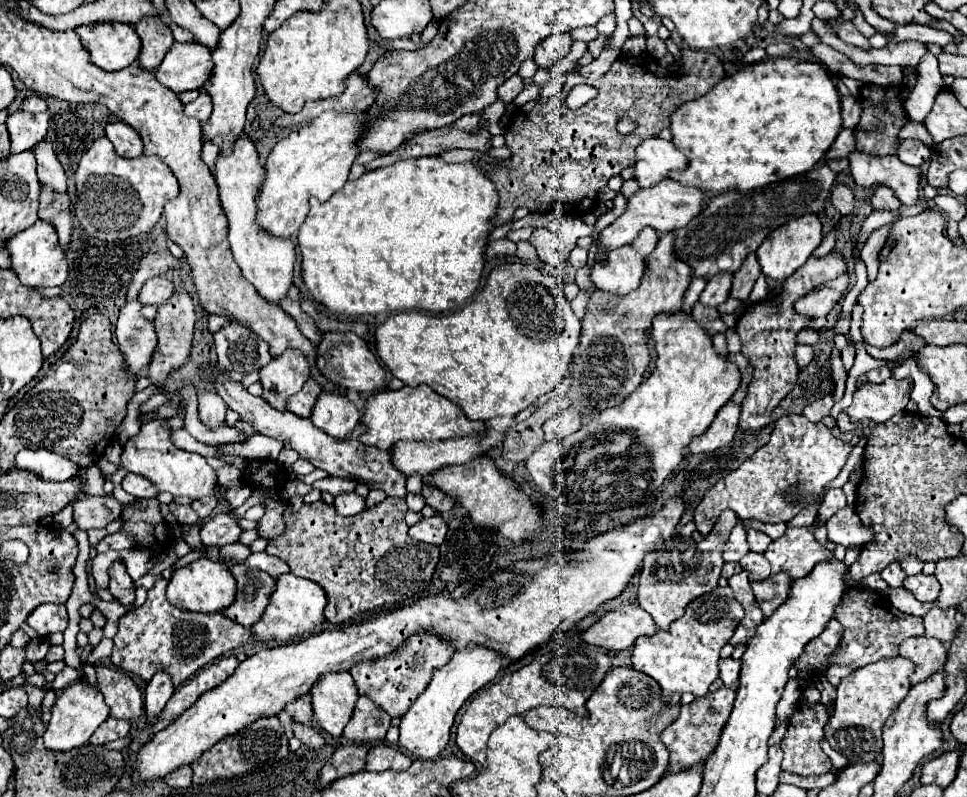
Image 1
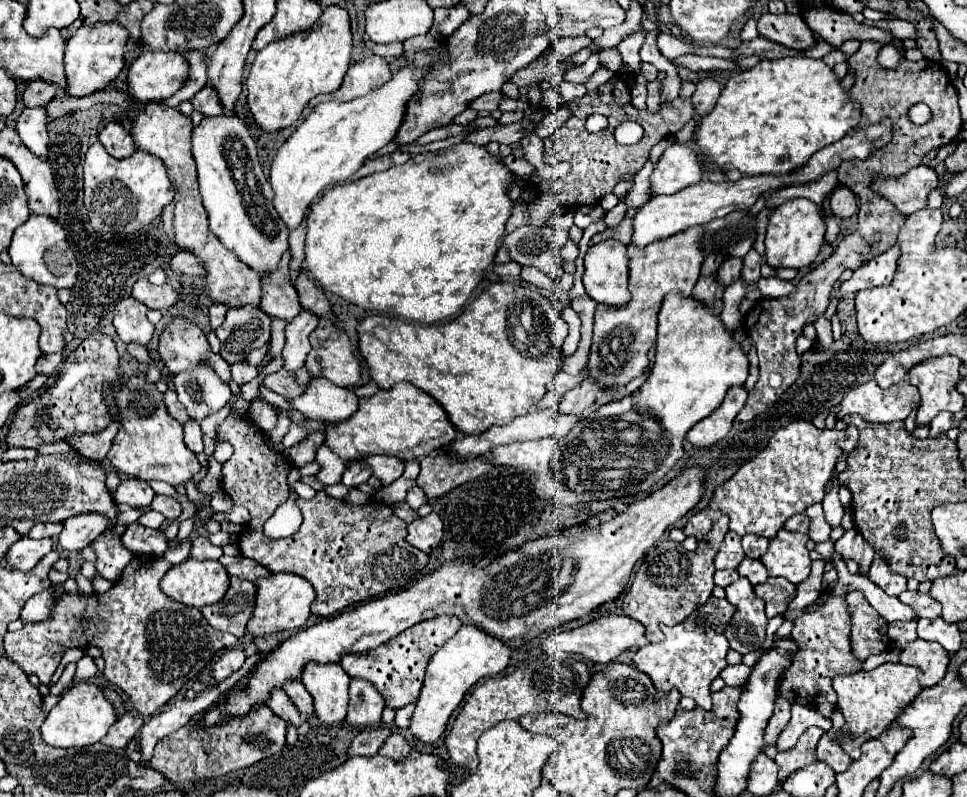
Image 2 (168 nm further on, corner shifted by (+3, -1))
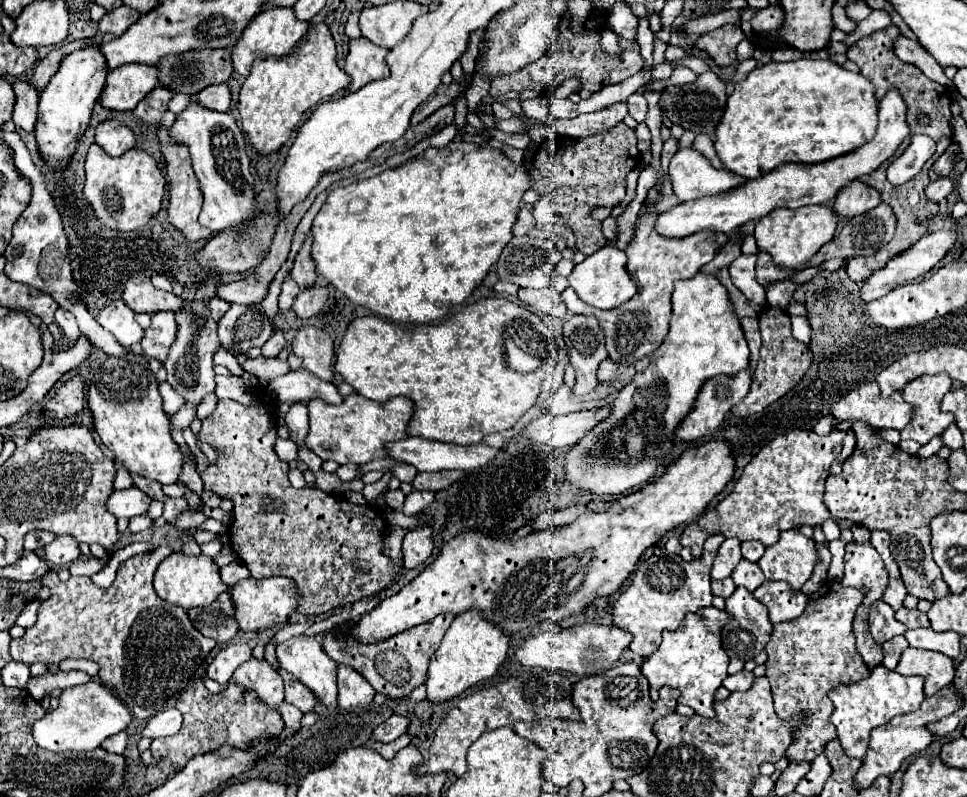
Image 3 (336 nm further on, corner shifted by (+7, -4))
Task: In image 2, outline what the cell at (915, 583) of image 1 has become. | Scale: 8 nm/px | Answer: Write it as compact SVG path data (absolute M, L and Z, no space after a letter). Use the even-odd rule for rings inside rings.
M904 591L898 597L902 603L910 605L918 617L926 617L926 619L936 619L942 613L942 607L938 601L934 601L930 595L924 595L920 591Z

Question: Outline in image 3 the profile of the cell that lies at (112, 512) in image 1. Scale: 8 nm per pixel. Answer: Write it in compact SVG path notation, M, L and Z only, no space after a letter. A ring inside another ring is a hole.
M72 534L56 536L46 548L44 548L44 558L50 566L60 566L66 568L74 560L80 558L80 542Z

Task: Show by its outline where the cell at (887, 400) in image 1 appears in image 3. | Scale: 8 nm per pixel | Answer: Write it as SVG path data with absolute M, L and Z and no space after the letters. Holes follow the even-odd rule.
M872 382L848 392L832 406L831 414L838 422L862 420L874 428L902 430L912 420L914 406L910 406L900 392L882 398L878 384Z

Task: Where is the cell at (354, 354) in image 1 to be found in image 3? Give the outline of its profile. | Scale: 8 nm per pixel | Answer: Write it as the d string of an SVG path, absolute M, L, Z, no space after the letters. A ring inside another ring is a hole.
M302 326L296 332L292 352L302 360L304 370L310 370L324 382L334 382L334 340L328 332L314 326Z

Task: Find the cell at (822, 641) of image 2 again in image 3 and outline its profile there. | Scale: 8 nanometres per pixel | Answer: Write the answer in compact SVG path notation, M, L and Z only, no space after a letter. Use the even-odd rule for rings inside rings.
M824 582L814 594L808 596L806 610L800 618L774 624L774 628L772 628L772 636L766 644L766 654L768 654L766 678L770 680L770 686L772 686L774 710L782 720L790 720L796 714L806 714L802 720L800 732L796 732L794 744L788 746L788 750L786 750L788 760L812 762L818 754L824 752L826 742L836 738L836 728L830 722L834 706L832 706L830 698L826 696L828 690L832 690L834 686L838 686L842 682L846 682L846 684L858 682L860 678L866 678L866 674L870 674L868 666L864 664L864 660L860 658L860 654L854 648L854 634L852 634L852 620L854 620L856 608L862 602L862 598L864 598L862 590L844 588L840 582Z

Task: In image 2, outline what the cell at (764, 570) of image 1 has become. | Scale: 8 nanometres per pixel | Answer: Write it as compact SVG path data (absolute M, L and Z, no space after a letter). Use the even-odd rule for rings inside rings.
M746 557L746 559L738 565L738 573L740 573L740 577L746 577L752 585L764 583L764 581L768 579L768 571L766 571L766 567L762 565L762 561L750 559L750 557Z

